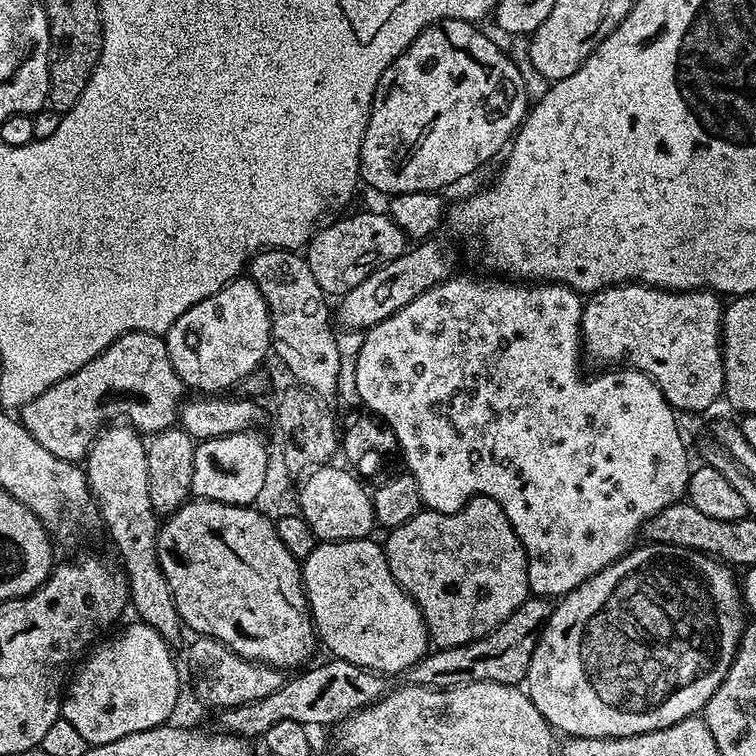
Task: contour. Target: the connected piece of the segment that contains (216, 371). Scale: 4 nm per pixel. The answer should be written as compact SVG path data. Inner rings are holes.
M251 278L231 280L225 288L198 302L198 306L190 306L190 310L186 310L186 314L174 322L174 326L166 333L166 339L170 362L180 375L180 381L189 389L197 388L195 391L200 394L224 394L232 390L230 388L235 384L243 385L263 362L268 347L274 344L267 302L262 290Z

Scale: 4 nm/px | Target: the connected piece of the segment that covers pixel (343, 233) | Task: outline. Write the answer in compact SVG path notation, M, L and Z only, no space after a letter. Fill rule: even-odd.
M356 212L325 223L306 245L306 259L315 281L328 298L341 298L380 267L394 262L406 251L404 231L387 214Z

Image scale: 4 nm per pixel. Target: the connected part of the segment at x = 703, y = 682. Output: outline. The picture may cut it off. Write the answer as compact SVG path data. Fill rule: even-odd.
M644 542L644 545L633 547L619 556L613 564L606 566L598 574L594 574L586 582L579 584L553 607L552 617L544 627L538 646L530 658L526 691L534 706L546 718L557 733L565 732L565 737L581 736L582 738L602 738L613 740L619 736L637 736L643 732L657 732L663 728L674 726L688 716L703 713L706 702L710 702L710 694L722 686L726 674L740 646L740 635L744 632L746 609L742 603L738 576L723 560L716 559L706 552L696 552L692 548L679 548L673 544L657 544Z

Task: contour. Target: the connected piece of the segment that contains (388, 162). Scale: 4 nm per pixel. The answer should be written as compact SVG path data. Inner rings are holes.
M440 20L430 25L397 60L382 74L378 82L378 90L374 94L374 102L370 110L370 122L366 126L366 134L360 151L360 178L366 185L369 184L376 192L388 192L389 197L407 192L440 192L451 184L467 178L471 172L476 172L487 160L499 157L505 151L506 145L515 137L516 129L524 123L524 117L528 115L530 97L524 85L524 76L519 66L512 61L511 55L504 52L484 32L479 32L475 23L466 20Z

